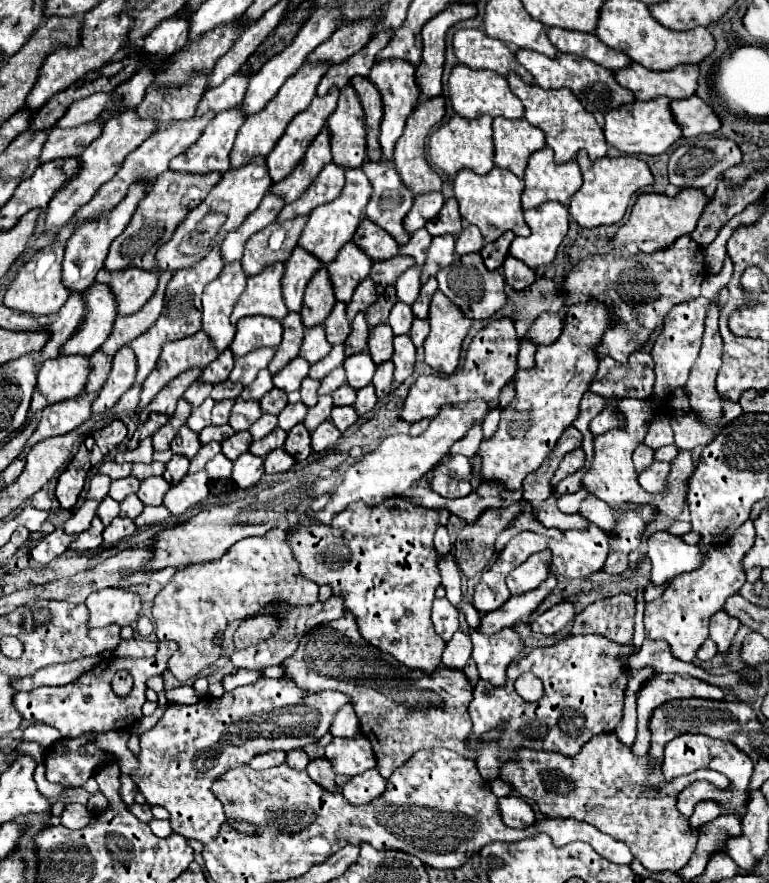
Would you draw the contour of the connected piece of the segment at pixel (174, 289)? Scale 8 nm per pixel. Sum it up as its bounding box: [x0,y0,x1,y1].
[129,246,223,384]

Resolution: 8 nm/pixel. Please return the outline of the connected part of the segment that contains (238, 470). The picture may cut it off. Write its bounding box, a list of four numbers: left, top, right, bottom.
[233,454,265,488]

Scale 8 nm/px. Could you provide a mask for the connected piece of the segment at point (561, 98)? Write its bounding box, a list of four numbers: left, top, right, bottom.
[507,74,607,164]

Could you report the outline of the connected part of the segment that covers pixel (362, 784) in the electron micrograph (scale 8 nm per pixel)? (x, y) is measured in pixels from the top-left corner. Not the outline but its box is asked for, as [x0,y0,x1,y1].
[341,768,387,806]

